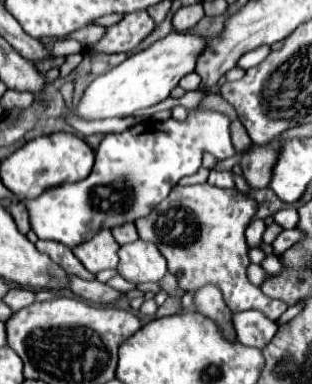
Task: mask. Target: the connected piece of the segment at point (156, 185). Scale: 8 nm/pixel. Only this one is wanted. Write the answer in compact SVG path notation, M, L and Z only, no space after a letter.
M189 109L187 121L147 119L121 133L107 133L95 151L95 165L87 179L67 183L45 191L37 199L29 199L29 223L39 239L59 241L67 247L91 239L101 229L113 229L123 223L133 223L149 215L185 175L193 175L201 167L203 151L215 159L235 155L229 119L217 111Z

